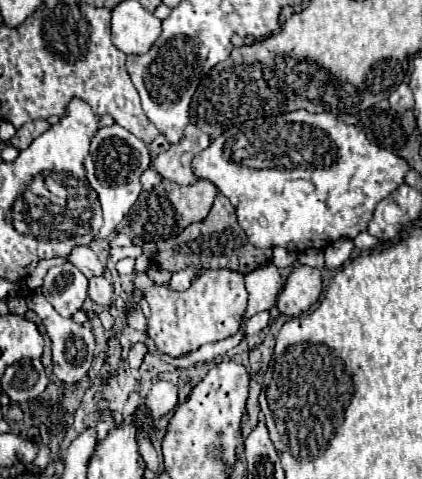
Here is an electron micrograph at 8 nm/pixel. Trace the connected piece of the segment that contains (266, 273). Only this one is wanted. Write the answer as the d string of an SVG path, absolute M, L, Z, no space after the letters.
M269 263L265 267L259 267L257 271L247 273L245 287L249 291L247 317L251 317L259 311L269 311L275 305L275 299L283 289L283 281L279 269L273 263Z

